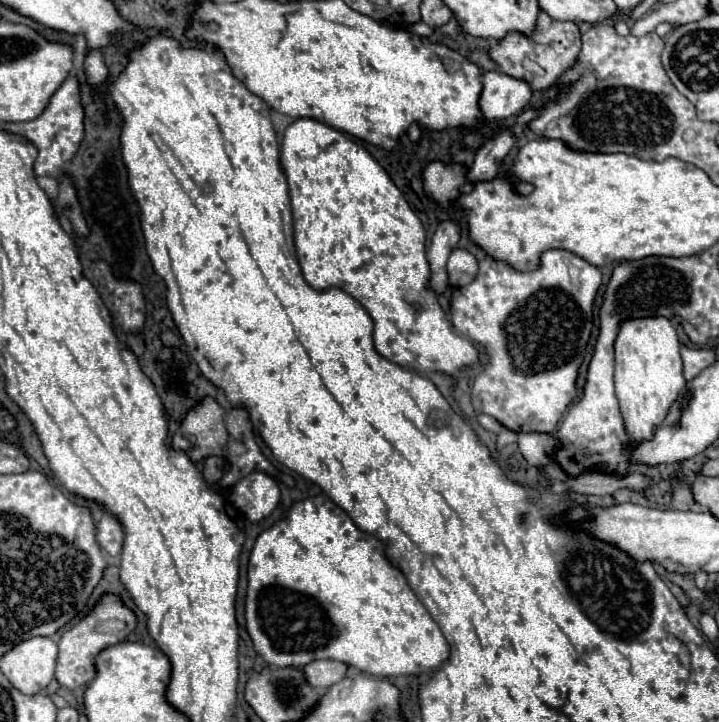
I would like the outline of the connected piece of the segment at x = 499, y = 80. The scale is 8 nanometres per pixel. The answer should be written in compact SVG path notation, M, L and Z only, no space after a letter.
M489 71L483 75L483 89L479 97L479 107L485 121L507 119L517 115L531 99L531 89L525 81L507 77L499 71Z

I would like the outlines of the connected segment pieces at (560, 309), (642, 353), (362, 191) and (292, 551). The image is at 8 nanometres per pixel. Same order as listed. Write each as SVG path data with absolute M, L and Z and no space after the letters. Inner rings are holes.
M549 249L541 255L541 267L537 271L517 273L507 263L497 261L493 257L485 257L483 261L479 261L477 277L469 285L453 289L451 317L455 329L473 339L477 345L481 345L487 353L487 367L473 381L471 401L475 413L487 413L515 433L555 433L563 413L577 397L577 375L593 329L595 295L601 287L601 271L587 261L585 265L581 265L581 261L581 257L569 251ZM571 261L581 267L577 285L569 275Z
M667 317L621 321L615 339L615 393L627 433L635 441L651 439L655 427L659 421L663 421L683 387L683 361L679 355L679 337L673 323Z
M313 119L293 121L285 129L281 165L287 173L295 221L295 252L305 281L317 291L337 287L357 299L375 323L373 343L377 353L391 363L441 373L457 373L465 365L475 365L479 359L475 345L453 333L435 293L425 289L429 281L425 229L385 169L345 133Z
M327 495L295 503L287 519L257 537L251 551L245 619L255 651L273 667L303 667L315 659L329 659L375 677L421 675L439 669L449 657L447 641L415 597L405 573L385 551L385 541L361 531Z

